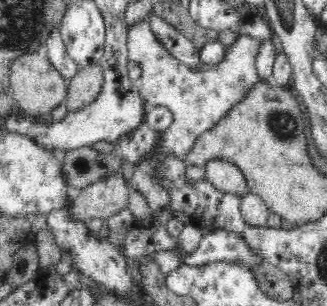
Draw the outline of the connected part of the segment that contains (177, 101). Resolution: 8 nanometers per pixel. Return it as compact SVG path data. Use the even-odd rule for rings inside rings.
M149 21L137 23L137 25L131 25L128 27L128 43L127 43L128 49L129 49L129 60L135 61L137 65L139 66L139 69L141 69L141 77L138 81L139 84L139 90L141 93L141 97L146 101L146 103L149 106L156 106L161 105L161 107L167 107L169 111L171 111L171 115L173 116L173 121L171 121L171 125L162 132L163 141L161 141L161 145L159 145L159 153L157 153L157 159L145 159L139 167L135 167L135 171L133 171L133 177L131 179L131 185L133 186L132 189L139 190L139 192L143 192L143 195L145 195L145 199L149 202L150 208L153 211L153 214L157 211L161 211L167 207L170 203L170 197L169 194L153 180L153 174L152 169L154 168L156 161L158 160L158 155L166 154L167 152L173 152L177 156L177 158L181 159L191 148L192 145L195 143L195 140L202 134L205 133L208 129L211 129L212 127L215 127L217 123L221 121L237 105L237 103L241 103L241 99L244 99L245 95L247 94L247 91L251 89L251 87L254 87L257 83L259 83L261 80L261 77L259 77L257 68L256 68L256 57L259 51L260 47L260 41L258 41L255 37L252 37L251 35L238 35L238 41L236 43L233 43L233 45L228 47L227 55L225 55L225 59L223 59L223 62L221 64L213 65L213 64L205 64L203 63L203 67L201 67L200 71L193 71L186 63L183 63L181 60L175 58L175 56L171 55L169 53L168 49L164 47L164 44L157 38L157 35L154 34L152 31L151 24L149 24Z

